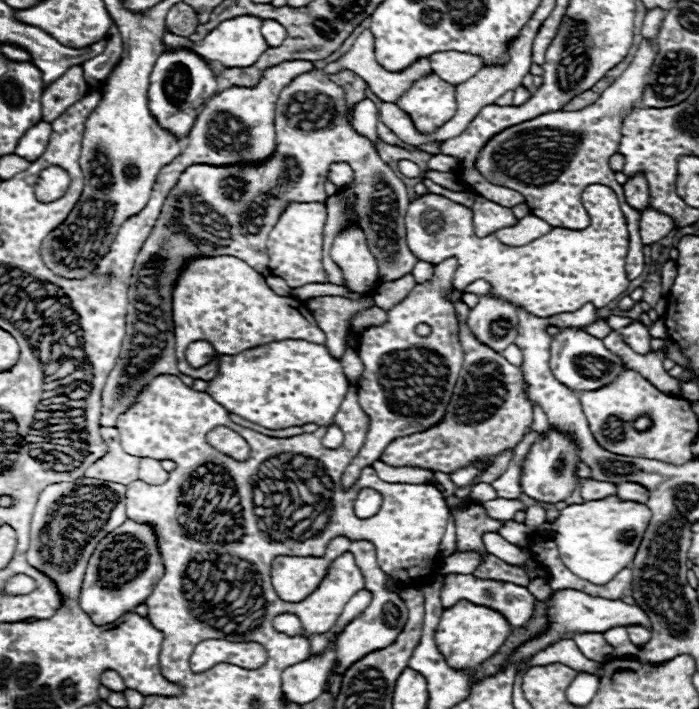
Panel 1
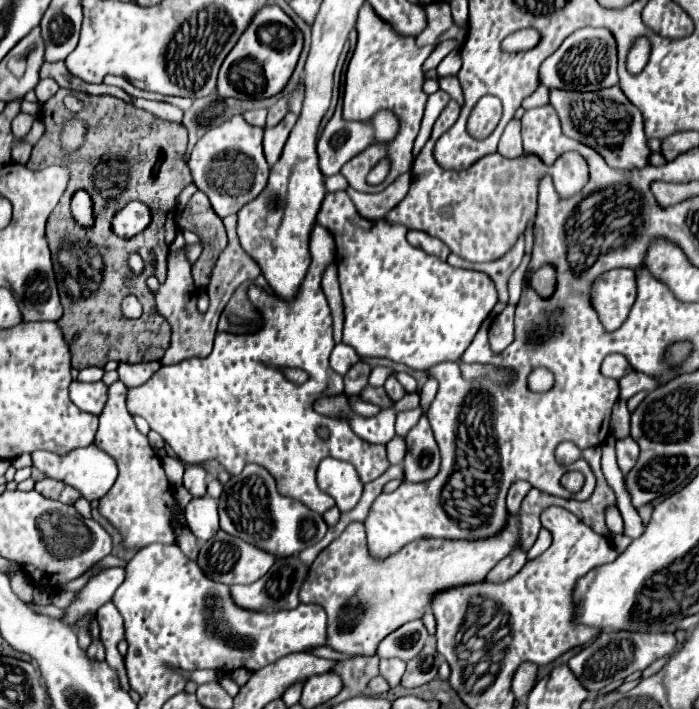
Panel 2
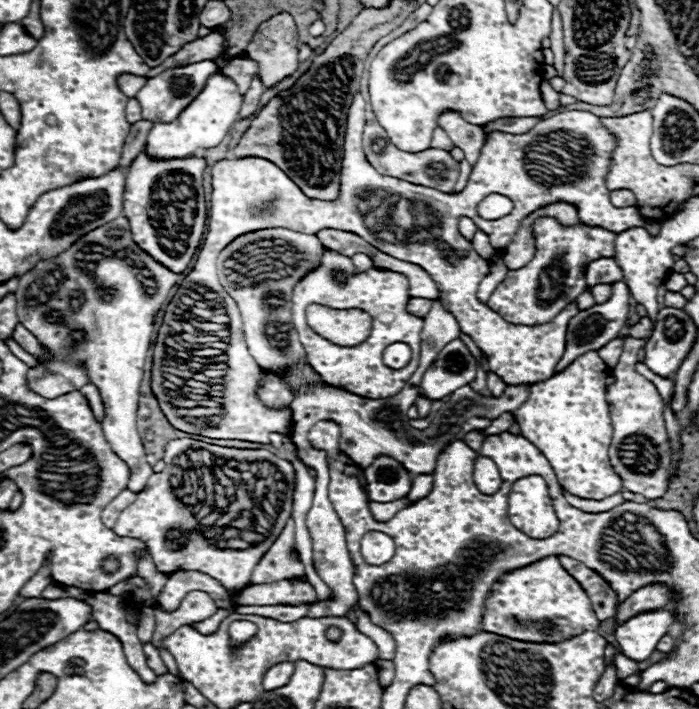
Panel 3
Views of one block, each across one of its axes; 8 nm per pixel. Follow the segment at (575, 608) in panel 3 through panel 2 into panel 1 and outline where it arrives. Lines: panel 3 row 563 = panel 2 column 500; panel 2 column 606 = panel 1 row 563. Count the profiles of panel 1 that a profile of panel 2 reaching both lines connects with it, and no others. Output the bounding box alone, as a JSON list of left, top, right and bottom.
[474,554,538,586]

